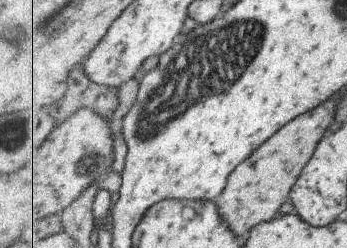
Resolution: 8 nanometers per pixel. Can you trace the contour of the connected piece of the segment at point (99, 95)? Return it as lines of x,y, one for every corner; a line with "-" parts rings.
85,62
78,63
74,71
70,71
64,97
53,103
54,107
46,107
56,121
56,127
60,127
71,115
78,115
81,109
94,108
109,120
118,109
118,87
103,86
88,79
85,69

